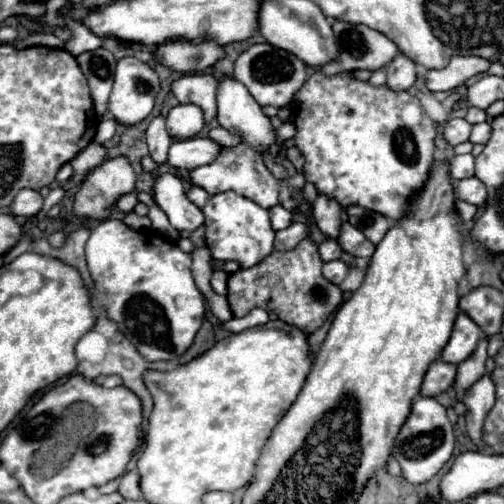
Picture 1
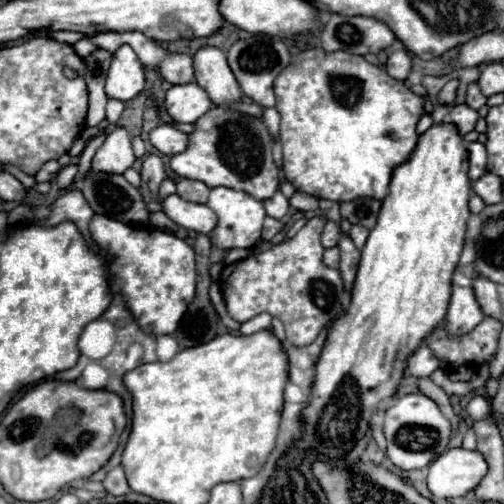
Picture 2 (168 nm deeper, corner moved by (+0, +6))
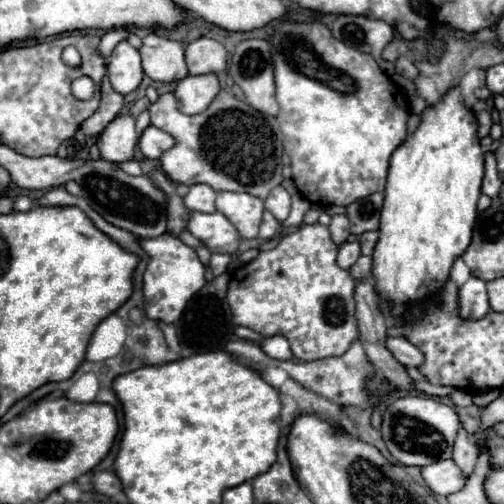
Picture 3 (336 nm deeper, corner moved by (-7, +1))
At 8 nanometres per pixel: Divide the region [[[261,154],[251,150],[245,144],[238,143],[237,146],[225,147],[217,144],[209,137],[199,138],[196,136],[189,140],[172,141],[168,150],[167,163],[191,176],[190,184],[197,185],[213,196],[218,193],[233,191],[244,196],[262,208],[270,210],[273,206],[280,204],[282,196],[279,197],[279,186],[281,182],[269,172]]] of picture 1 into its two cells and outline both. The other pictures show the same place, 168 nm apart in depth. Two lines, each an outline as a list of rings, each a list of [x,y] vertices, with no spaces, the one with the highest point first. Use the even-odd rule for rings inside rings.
[[[196,136],[189,140],[172,141],[168,150],[167,163],[182,172],[188,173],[194,168],[211,164],[219,156],[224,146],[209,137]]]
[[[238,143],[237,146],[231,148],[225,147],[211,164],[199,166],[188,172],[188,176],[191,176],[191,180],[193,180],[190,181],[190,184],[203,188],[210,196],[233,191],[259,204],[262,208],[270,210],[273,206],[280,204],[282,200],[282,196],[279,197],[279,186],[282,187],[282,184],[273,177],[263,161],[261,154],[251,150],[245,144]]]

